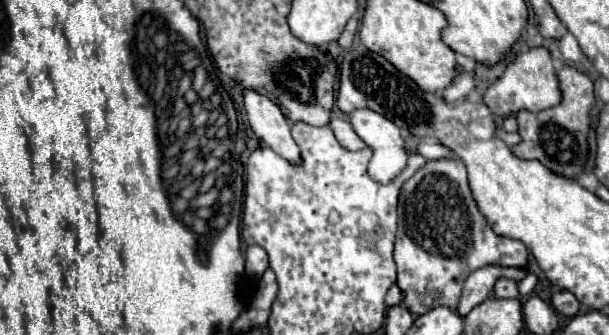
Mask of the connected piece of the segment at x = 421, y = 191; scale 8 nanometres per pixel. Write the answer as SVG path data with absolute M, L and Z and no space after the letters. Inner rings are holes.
M445 159L445 161L429 161L425 167L421 167L409 181L405 181L403 189L401 189L401 195L399 195L399 229L397 229L397 241L395 241L395 263L397 263L397 285L403 293L403 303L405 307L415 313L415 315L423 315L427 313L429 309L437 307L437 305L449 305L451 309L459 305L459 297L461 297L461 289L463 289L463 283L467 279L467 275L479 267L485 267L485 265L501 265L501 267L525 267L527 265L527 259L529 259L529 251L527 247L521 243L521 241L515 241L515 239L507 239L507 237L501 237L497 233L493 233L493 229L489 227L487 219L483 217L483 213L479 211L473 195L471 195L471 187L469 187L469 179L467 179L467 167L463 165L461 159Z

